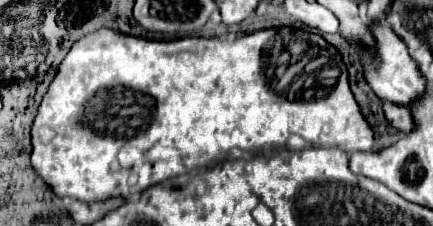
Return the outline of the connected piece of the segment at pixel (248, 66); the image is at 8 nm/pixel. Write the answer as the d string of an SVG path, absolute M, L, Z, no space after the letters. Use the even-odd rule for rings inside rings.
M99 29L95 33L89 33L81 37L67 57L61 63L61 69L57 71L47 95L41 101L39 113L35 117L31 137L33 137L33 153L31 153L31 165L39 177L47 185L53 187L53 191L59 197L75 197L79 201L105 201L111 197L137 197L147 187L161 183L165 179L179 177L183 173L193 171L195 167L209 165L213 159L225 161L229 157L231 149L243 149L243 151L259 151L265 145L273 147L285 147L287 139L291 135L299 135L311 143L323 145L323 147L339 147L343 151L369 151L373 147L373 129L365 121L353 93L349 87L349 73L347 67L339 55L339 51L329 45L321 35L303 31L303 29L263 29L249 33L241 39L229 41L217 41L207 37L183 37L175 41L153 41L143 37L131 37L123 35L113 29ZM273 41L273 47L265 51L265 45Z

